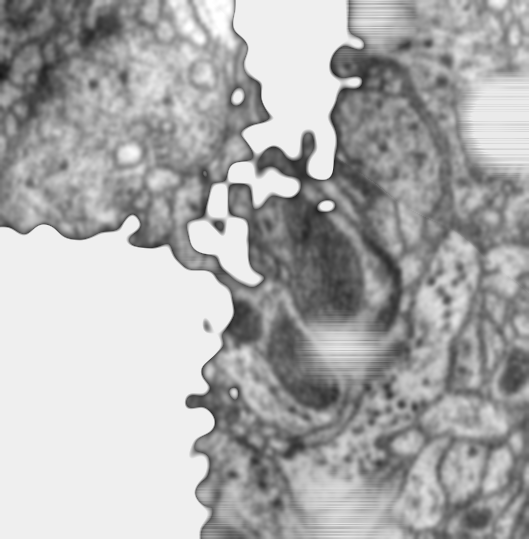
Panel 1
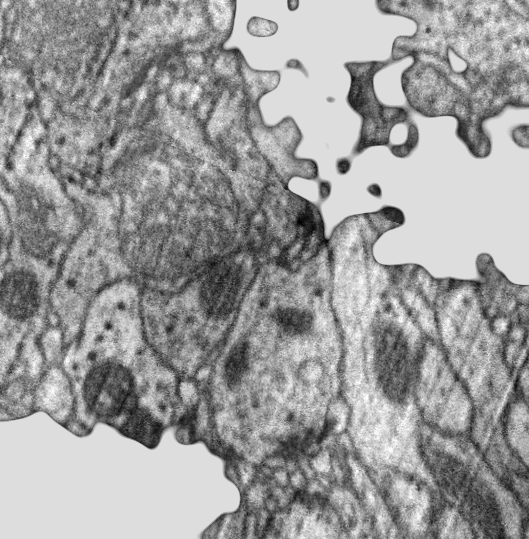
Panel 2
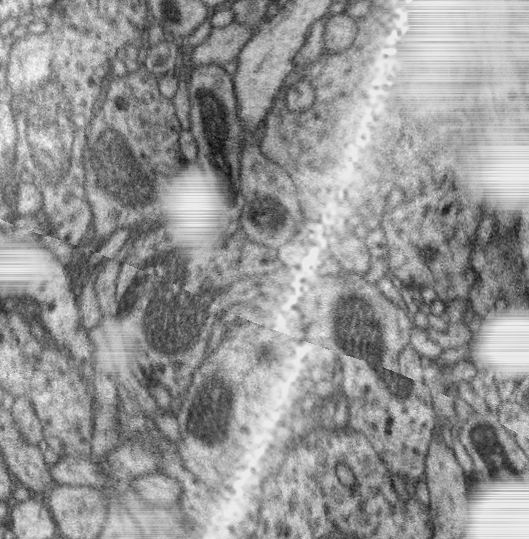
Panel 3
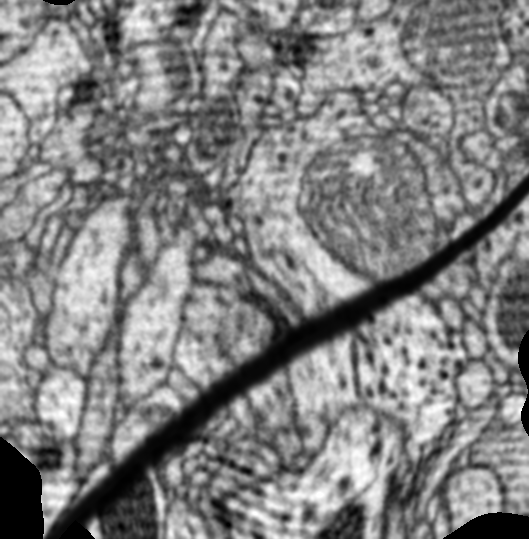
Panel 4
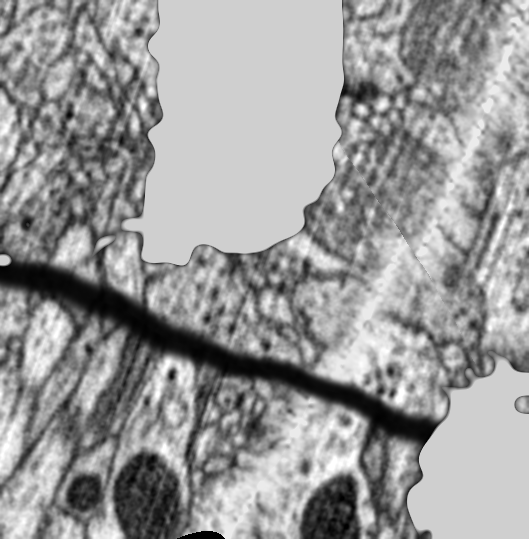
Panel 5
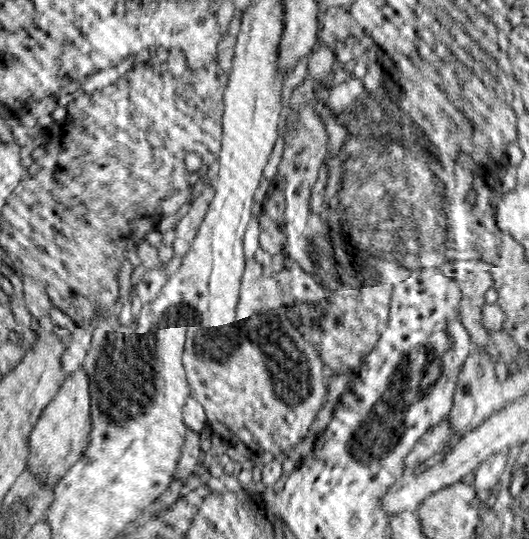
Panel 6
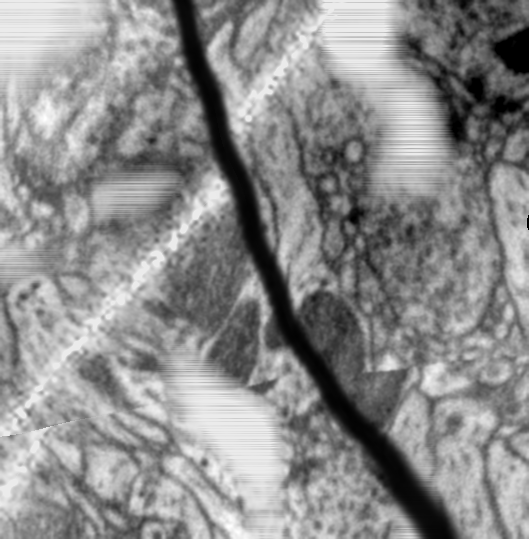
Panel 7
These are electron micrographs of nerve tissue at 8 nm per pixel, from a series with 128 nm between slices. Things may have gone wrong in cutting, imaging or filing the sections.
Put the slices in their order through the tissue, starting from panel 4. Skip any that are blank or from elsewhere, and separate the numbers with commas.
4, 5, 2, 6, 7, 1, 3

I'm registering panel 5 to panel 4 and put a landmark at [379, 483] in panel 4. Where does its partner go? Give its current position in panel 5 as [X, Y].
[377, 445]

